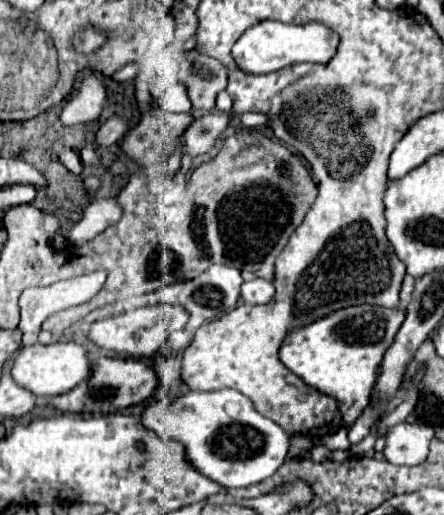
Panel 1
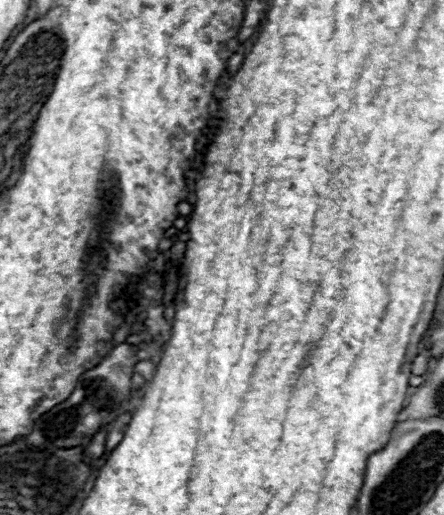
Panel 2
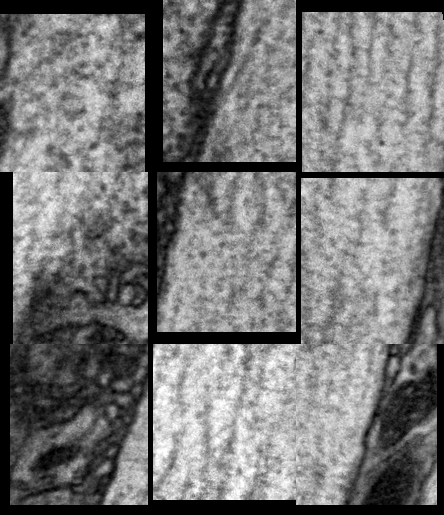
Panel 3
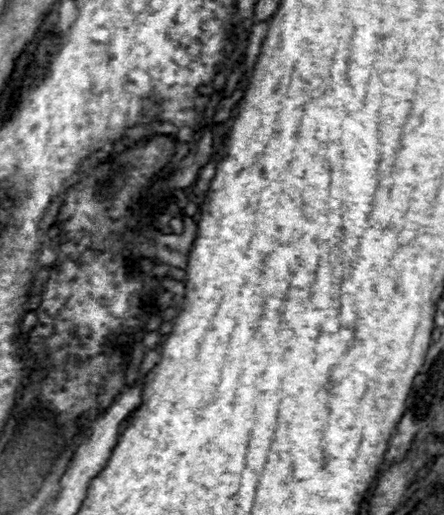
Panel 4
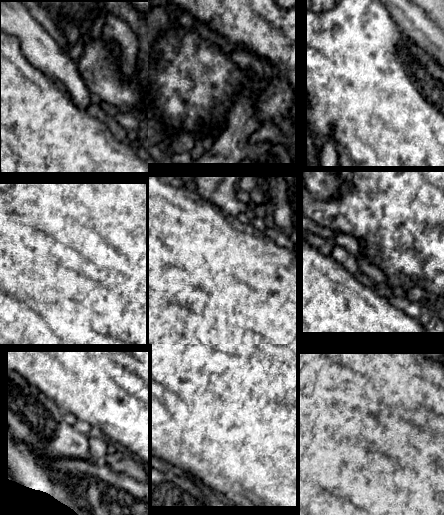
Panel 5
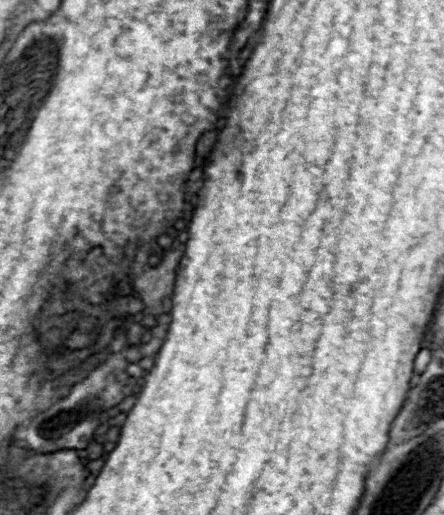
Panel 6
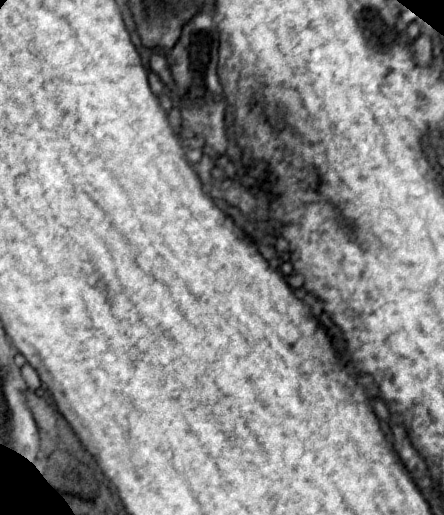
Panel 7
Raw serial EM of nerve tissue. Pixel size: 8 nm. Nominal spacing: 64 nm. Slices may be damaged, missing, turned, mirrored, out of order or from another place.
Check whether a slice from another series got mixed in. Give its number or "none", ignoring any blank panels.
1

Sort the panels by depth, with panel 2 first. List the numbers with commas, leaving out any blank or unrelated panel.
2, 7, 6, 3, 5, 4

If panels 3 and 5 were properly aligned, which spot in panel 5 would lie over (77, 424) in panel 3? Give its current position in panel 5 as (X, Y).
(129, 85)

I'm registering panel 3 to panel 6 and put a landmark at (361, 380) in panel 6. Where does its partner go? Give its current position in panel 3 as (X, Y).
(333, 392)

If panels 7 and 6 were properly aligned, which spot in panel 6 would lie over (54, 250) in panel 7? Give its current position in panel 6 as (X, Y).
(306, 419)

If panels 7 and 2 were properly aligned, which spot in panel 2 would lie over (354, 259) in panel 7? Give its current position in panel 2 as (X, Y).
(132, 175)

